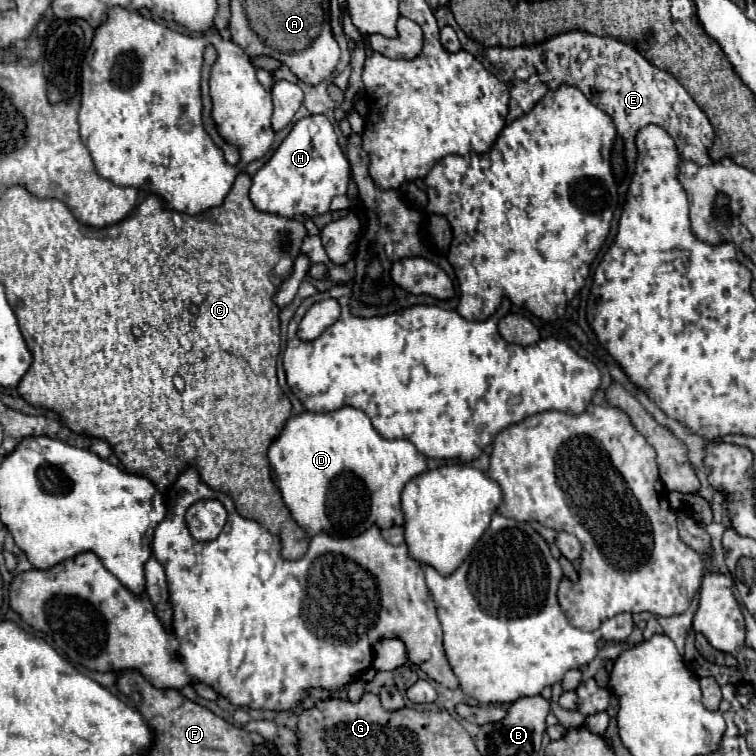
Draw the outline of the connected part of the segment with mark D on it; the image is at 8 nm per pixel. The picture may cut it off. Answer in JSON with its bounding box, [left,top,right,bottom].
[268,408,426,538]

